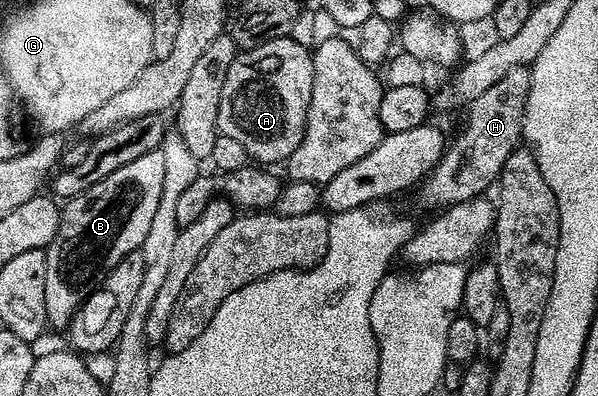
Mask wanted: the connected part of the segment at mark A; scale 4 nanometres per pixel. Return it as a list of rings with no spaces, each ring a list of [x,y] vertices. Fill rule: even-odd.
[[[275,38],[245,49],[237,53],[230,72],[226,72],[222,104],[218,108],[220,133],[240,140],[249,159],[260,164],[287,163],[294,148],[298,148],[308,122],[314,64],[309,47],[294,39]]]

